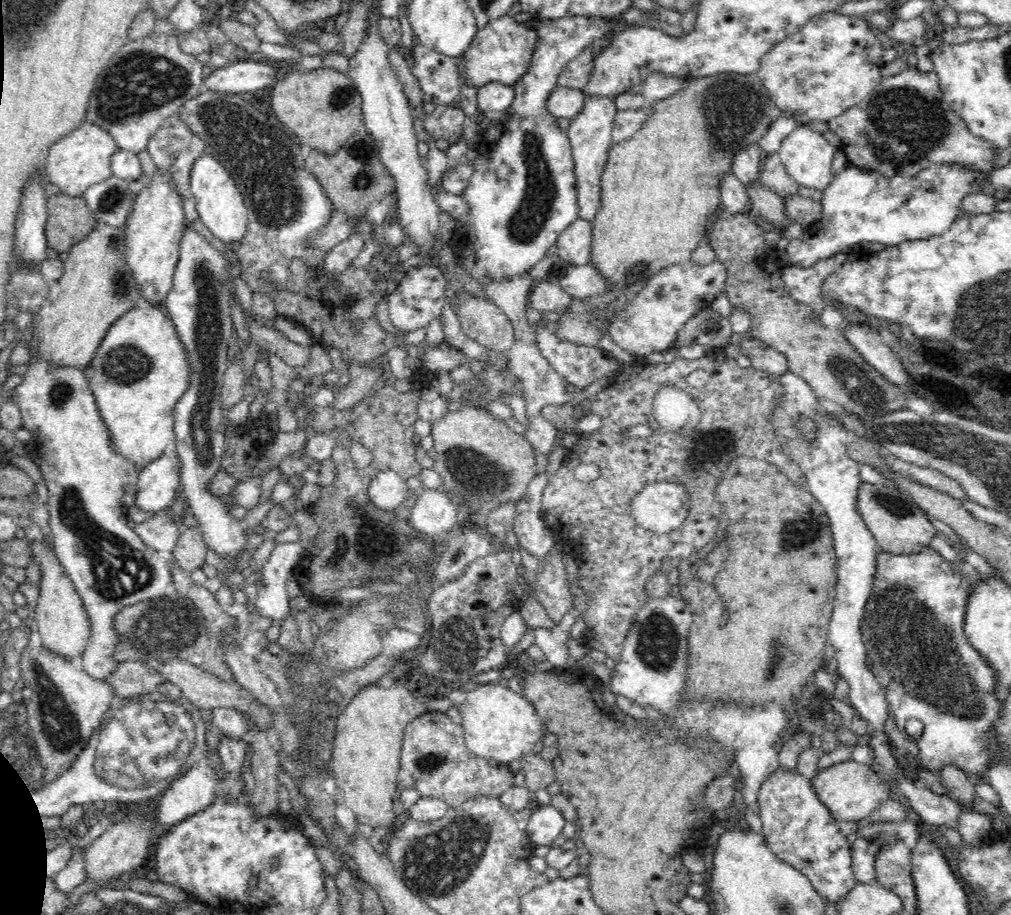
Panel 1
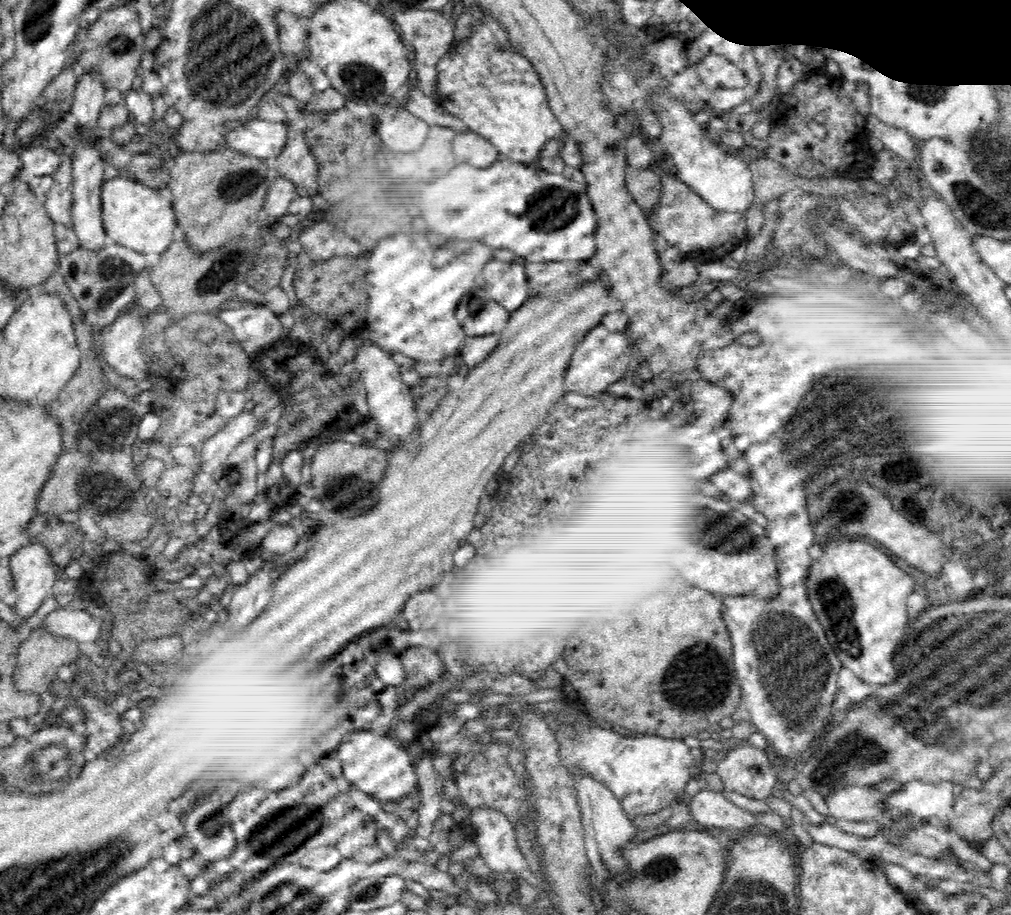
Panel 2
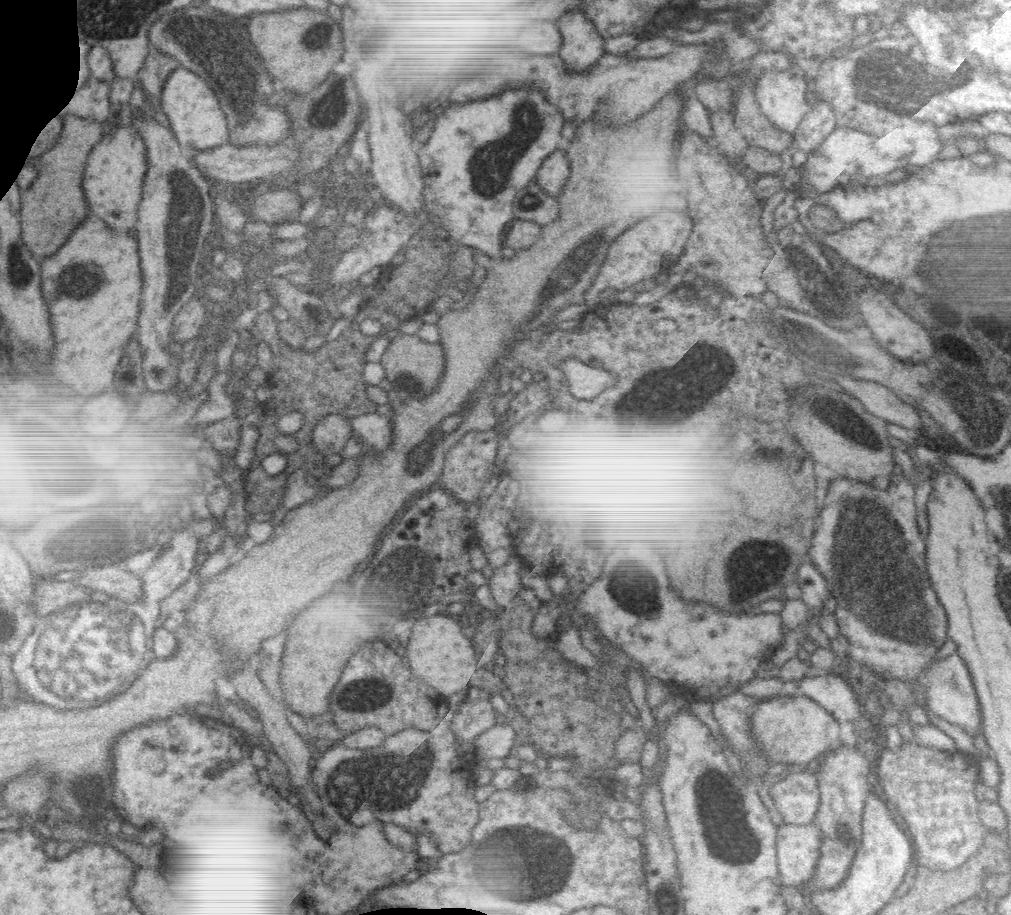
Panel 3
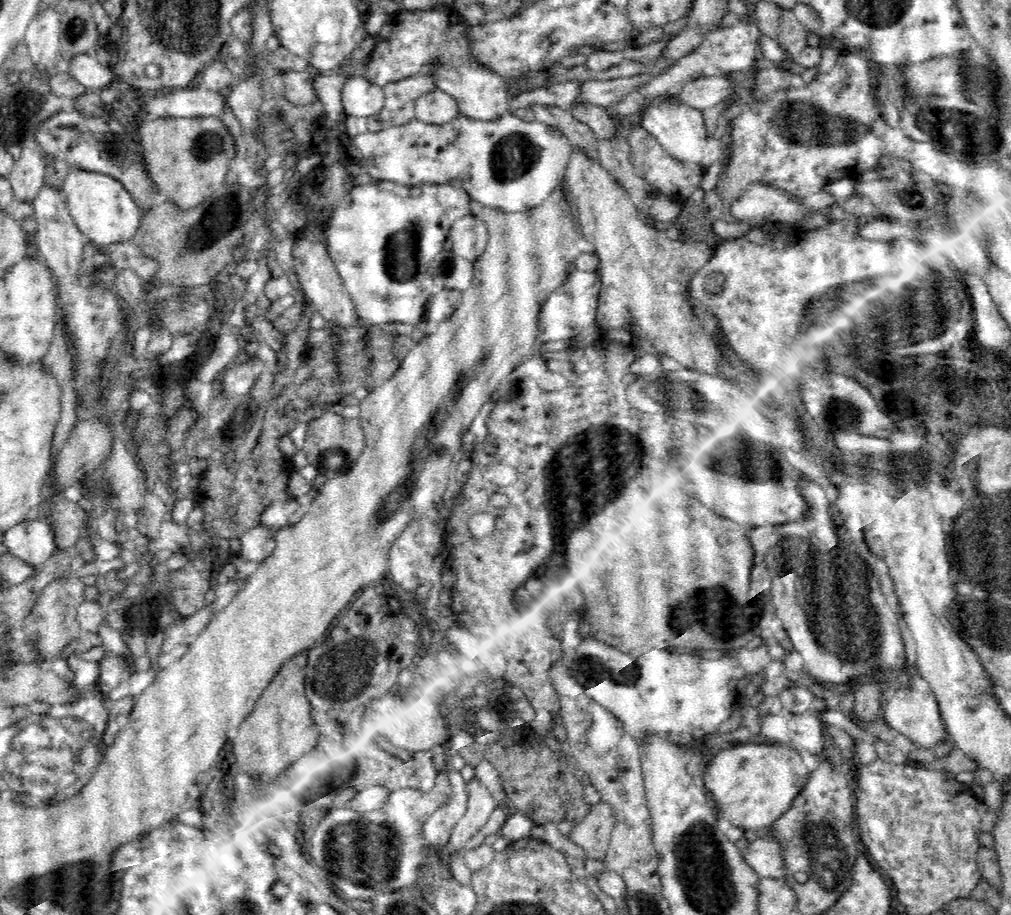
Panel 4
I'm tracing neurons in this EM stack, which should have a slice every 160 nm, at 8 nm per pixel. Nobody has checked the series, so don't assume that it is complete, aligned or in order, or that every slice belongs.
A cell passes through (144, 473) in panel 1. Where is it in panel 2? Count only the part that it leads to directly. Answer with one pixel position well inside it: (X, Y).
(33, 571)

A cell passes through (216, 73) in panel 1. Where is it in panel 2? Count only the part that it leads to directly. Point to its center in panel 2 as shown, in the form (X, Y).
(265, 141)

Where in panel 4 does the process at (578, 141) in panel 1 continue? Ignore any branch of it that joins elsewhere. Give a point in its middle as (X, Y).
(412, 38)

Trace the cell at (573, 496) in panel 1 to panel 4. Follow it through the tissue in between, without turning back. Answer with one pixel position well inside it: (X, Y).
(581, 459)

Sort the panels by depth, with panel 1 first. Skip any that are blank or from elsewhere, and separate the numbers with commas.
1, 3, 4, 2

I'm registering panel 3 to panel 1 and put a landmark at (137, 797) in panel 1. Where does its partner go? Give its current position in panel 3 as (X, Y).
(78, 707)

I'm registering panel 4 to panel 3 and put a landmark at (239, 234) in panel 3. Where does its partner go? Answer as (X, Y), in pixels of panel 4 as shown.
(160, 331)

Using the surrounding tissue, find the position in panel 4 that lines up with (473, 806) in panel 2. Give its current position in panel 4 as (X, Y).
(519, 736)

